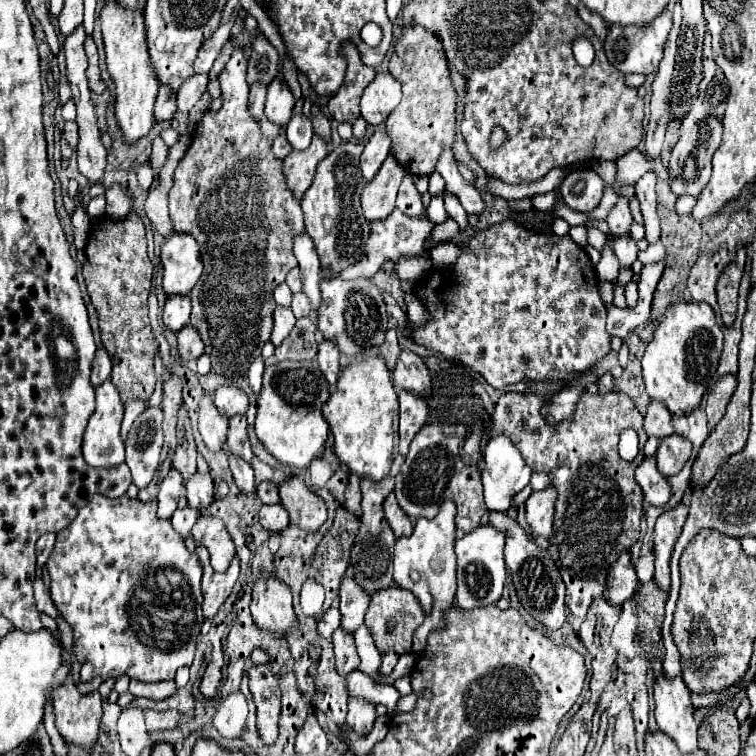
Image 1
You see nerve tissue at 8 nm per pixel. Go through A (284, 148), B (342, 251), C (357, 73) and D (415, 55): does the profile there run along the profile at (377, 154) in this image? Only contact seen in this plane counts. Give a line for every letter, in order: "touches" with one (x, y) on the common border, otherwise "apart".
A: apart
B: touches (359, 163)
C: apart
D: touches (390, 141)

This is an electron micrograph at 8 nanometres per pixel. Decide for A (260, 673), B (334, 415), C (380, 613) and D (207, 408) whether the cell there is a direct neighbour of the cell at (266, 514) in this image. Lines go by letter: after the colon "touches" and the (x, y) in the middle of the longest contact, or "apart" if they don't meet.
A: apart
B: apart
C: apart
D: apart

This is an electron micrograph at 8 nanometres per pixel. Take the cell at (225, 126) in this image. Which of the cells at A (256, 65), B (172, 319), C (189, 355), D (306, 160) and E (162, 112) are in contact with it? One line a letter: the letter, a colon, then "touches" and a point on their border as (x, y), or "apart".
A: touches (246, 72)
B: touches (191, 309)
C: touches (199, 336)
D: touches (286, 184)
E: apart

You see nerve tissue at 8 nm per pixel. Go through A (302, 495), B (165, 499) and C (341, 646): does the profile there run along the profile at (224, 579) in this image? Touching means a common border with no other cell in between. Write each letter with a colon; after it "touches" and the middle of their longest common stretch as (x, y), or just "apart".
A: apart
B: apart
C: apart

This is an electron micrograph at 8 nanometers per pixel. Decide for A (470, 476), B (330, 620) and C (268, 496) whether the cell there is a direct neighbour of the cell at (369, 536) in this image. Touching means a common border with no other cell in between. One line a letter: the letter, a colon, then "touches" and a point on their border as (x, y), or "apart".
A: touches (397, 473)
B: apart
C: apart

